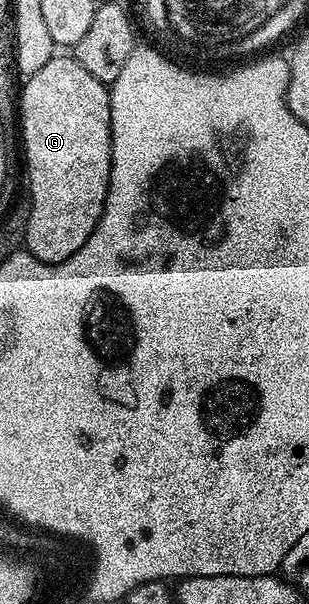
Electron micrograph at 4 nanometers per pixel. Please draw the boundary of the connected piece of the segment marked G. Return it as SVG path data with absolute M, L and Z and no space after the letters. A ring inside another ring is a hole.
M56 55L51 61L44 63L44 67L40 67L40 71L29 74L25 81L26 86L23 84L20 89L20 130L22 129L22 145L26 148L26 177L30 180L28 196L31 201L31 213L30 218L27 219L24 245L30 256L35 257L37 261L44 262L48 267L52 267L61 261L69 261L72 255L76 255L76 251L80 251L80 247L84 247L84 243L92 235L92 231L104 211L110 182L110 160L112 159L110 91L100 79L96 79L96 75L88 75L88 71L84 71L84 67L80 67L80 63L70 55L66 55L66 57Z

